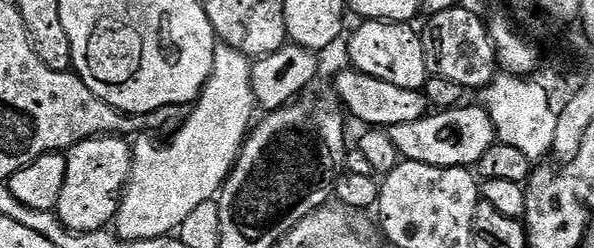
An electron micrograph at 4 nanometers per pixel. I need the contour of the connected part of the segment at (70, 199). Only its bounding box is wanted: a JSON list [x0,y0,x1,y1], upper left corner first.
[55,136,132,232]

